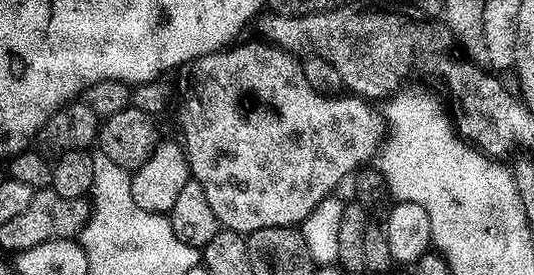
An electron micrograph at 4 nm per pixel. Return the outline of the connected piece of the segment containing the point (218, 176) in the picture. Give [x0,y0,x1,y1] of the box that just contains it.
[179,40,385,235]

